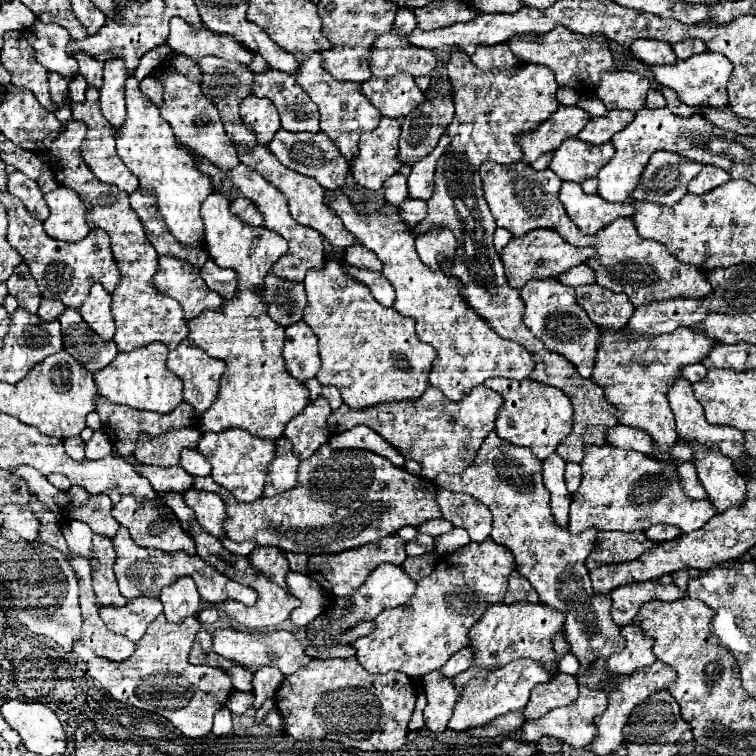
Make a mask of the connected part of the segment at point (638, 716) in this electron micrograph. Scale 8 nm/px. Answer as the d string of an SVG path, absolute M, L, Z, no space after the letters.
M662 690L632 710L624 736L638 744L676 744L688 730L690 726L680 716L680 706L666 690Z

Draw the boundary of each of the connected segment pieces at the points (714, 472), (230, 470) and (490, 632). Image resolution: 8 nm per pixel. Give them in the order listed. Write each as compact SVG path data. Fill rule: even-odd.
M688 442L696 450L696 472L700 482L706 488L706 494L718 512L724 512L732 506L744 506L746 480L734 468L730 458L724 458L718 450L708 450L700 444Z
M240 428L224 430L218 434L204 434L202 440L198 442L200 450L212 464L212 478L214 482L220 482L226 490L234 494L236 500L240 502L252 502L262 496L266 476L268 476L268 466L276 458L276 442L268 442L262 438L256 438Z
M514 602L514 604L490 604L484 616L472 626L472 642L476 646L476 664L482 668L500 668L516 658L532 658L544 666L554 666L554 650L550 644L552 634L564 626L564 614L552 606L532 604L532 602Z

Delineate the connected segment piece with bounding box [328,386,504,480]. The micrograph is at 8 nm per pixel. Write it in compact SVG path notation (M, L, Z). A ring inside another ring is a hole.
M428 386L416 402L388 402L382 406L372 406L370 410L354 410L342 404L328 416L328 426L332 432L344 432L358 424L372 428L386 442L398 446L406 458L420 462L424 478L434 480L440 472L460 474L472 464L484 438L494 432L496 416L502 406L504 398L486 386L476 386L460 402L452 402L444 398L438 388Z

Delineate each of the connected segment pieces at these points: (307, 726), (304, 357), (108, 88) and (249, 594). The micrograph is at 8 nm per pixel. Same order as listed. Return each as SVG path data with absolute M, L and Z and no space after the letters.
M354 656L346 660L312 660L296 674L286 676L276 694L276 708L292 738L330 742L332 746L340 744L366 752L386 752L386 746L404 746L414 706L416 690L406 674L370 674Z
M296 322L286 328L284 360L288 372L296 380L306 382L310 378L316 378L322 362L318 358L318 338L308 324Z
M108 58L104 68L104 84L100 88L100 108L104 118L118 128L124 122L124 86L130 72L124 64L124 58Z
M124 526L118 528L116 536L112 538L112 544L116 548L116 566L114 566L114 572L116 572L116 578L118 578L120 592L126 598L160 596L160 590L164 586L176 582L176 578L180 578L180 576L190 576L190 578L194 578L200 596L206 602L214 604L214 606L218 606L218 604L222 604L226 600L236 600L236 602L242 602L244 606L254 606L256 600L258 600L254 588L246 586L242 582L236 582L234 578L228 578L226 574L218 572L206 560L200 560L198 554L190 556L190 554L184 554L184 552L160 552L160 550L136 546L132 542L128 530L124 530Z

